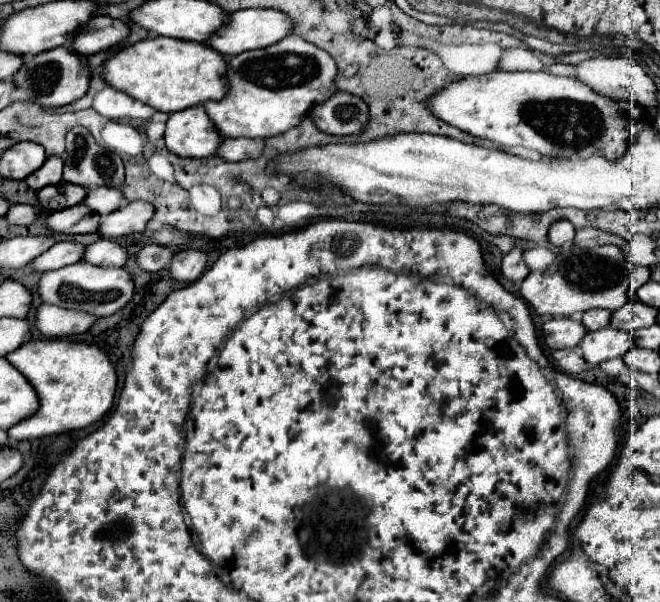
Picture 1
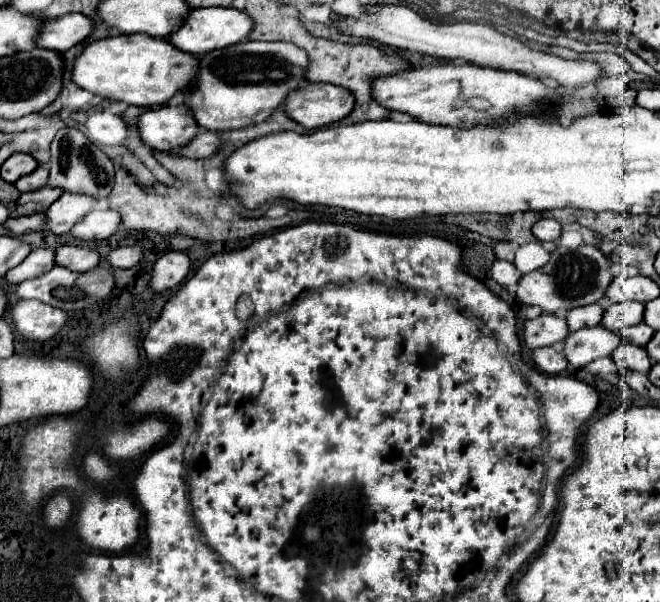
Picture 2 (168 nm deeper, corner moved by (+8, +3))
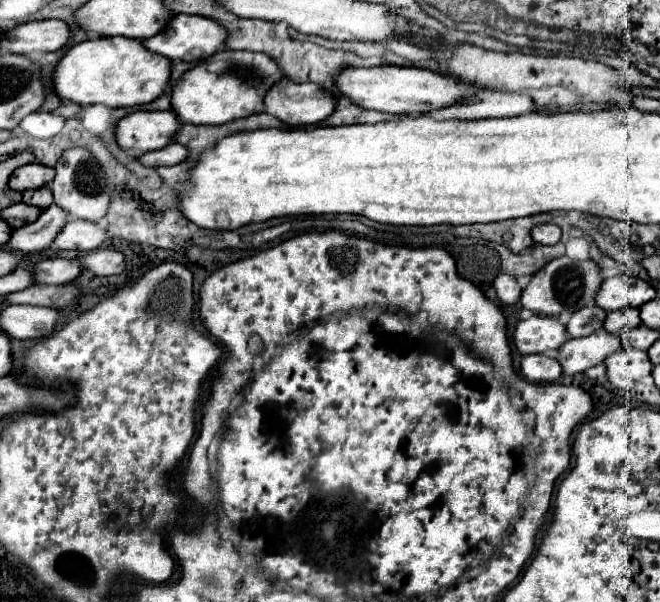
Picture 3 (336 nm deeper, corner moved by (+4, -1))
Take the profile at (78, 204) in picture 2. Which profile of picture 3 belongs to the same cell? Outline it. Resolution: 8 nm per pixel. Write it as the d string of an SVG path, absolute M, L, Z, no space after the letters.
M53 204L33 224L13 230L7 246L11 250L21 250L21 252L35 252L35 250L49 248L67 220L69 220L69 214L65 214L65 210Z

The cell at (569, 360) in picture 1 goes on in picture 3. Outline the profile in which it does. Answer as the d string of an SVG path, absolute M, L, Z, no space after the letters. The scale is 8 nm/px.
M543 354L523 356L521 372L529 382L555 382L563 374L561 364L553 358L543 356Z

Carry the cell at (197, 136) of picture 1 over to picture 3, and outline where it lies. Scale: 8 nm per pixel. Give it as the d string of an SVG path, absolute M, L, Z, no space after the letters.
M139 110L119 120L117 142L123 150L145 154L169 146L175 140L179 128L181 122L173 110Z

